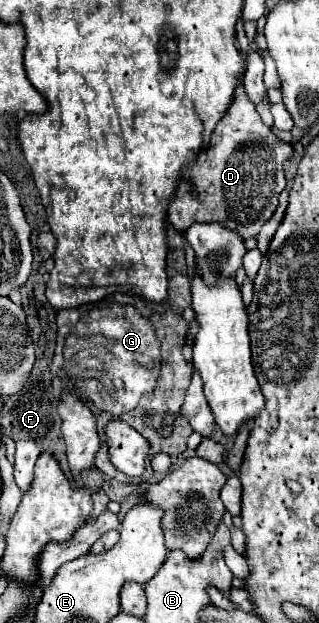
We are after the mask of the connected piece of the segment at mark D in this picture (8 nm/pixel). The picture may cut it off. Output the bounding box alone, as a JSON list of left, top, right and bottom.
[168,84,292,238]

